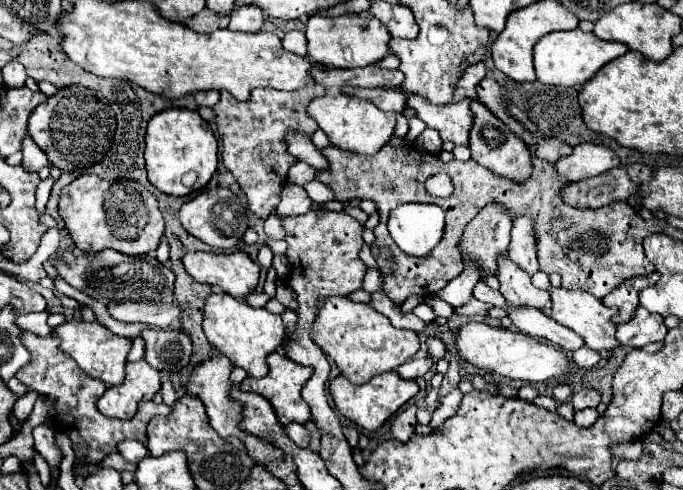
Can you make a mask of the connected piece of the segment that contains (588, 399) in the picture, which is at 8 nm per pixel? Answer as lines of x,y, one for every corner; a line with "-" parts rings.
582,389
572,395
572,405
576,411
586,407
598,407
598,403
600,403
600,391
596,389

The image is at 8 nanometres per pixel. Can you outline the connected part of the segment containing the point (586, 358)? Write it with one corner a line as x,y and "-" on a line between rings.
580,347
578,351
574,351
572,355
572,363
576,367
586,367
586,369
592,369
596,363
600,361
600,355
588,347

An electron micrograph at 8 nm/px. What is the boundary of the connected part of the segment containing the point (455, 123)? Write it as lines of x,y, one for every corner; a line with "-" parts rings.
408,95
408,107
416,111
416,115
440,133
442,141
452,141
454,145
468,145
468,131
472,129
472,109
470,101
448,103
448,105
432,105
420,95

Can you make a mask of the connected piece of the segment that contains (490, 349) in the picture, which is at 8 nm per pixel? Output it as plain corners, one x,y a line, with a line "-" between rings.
472,321
472,323
462,325
456,331
456,349
458,349
458,355
466,363
482,371
496,373
506,379
522,379
528,383
538,383
538,381
546,381
546,379
560,377
560,375
566,375
566,377
572,375
572,367
564,351
556,349
554,345
538,343
538,339
530,335
512,333
510,329
490,327
486,323

